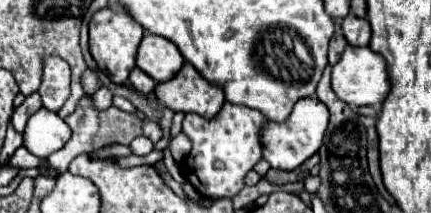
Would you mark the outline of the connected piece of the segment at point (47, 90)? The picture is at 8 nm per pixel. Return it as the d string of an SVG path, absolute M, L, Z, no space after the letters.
M55 55L43 57L43 77L41 77L39 95L45 109L59 111L63 107L63 103L69 97L69 81L71 81L69 77L71 77L71 69L63 59Z

